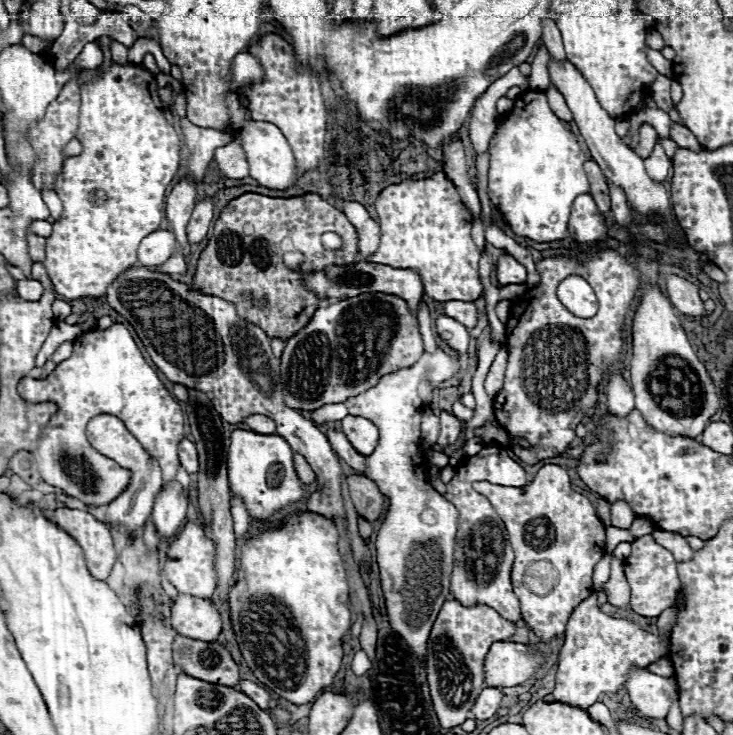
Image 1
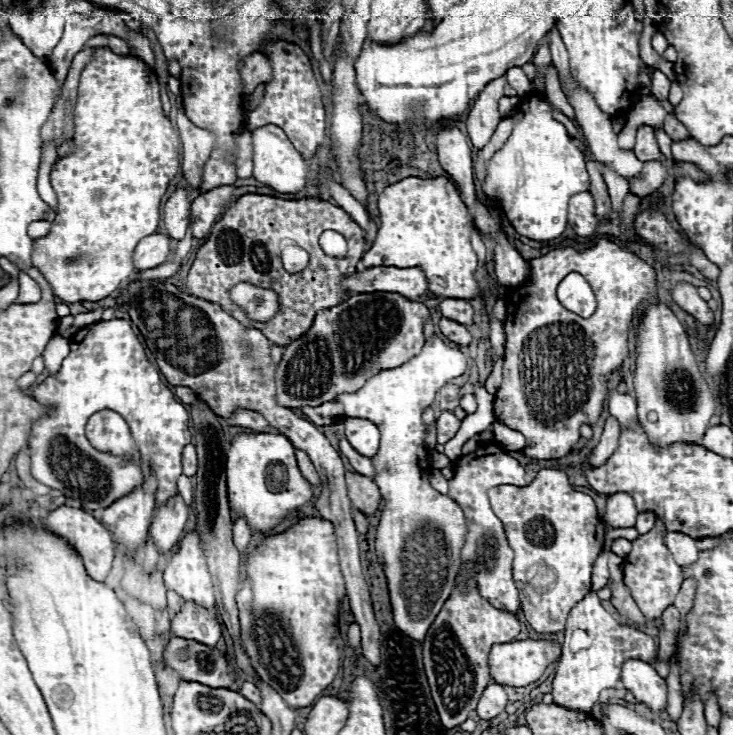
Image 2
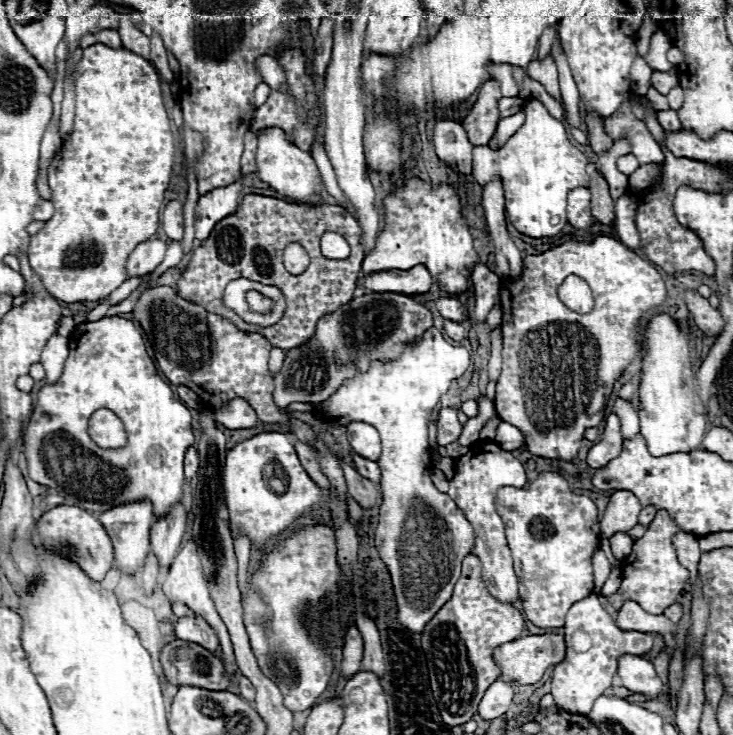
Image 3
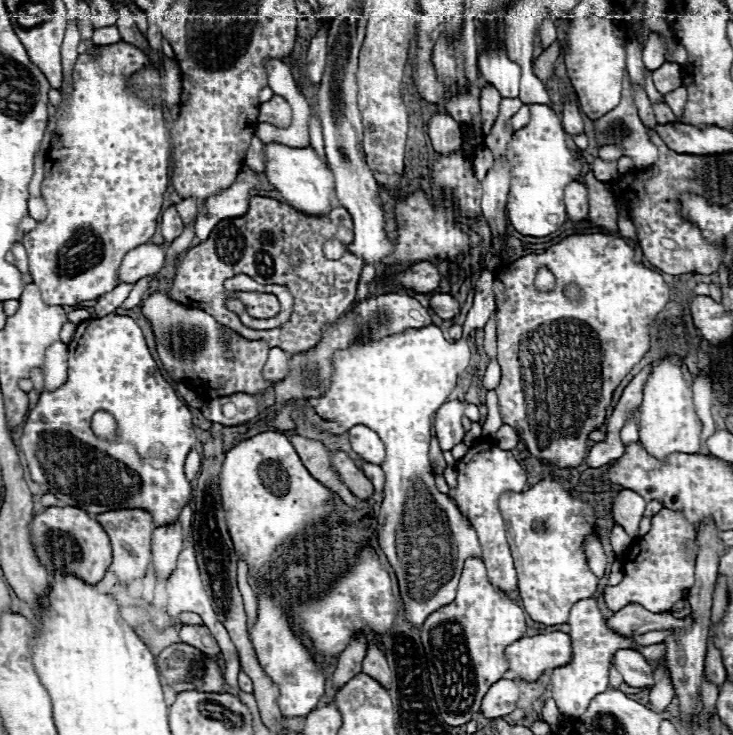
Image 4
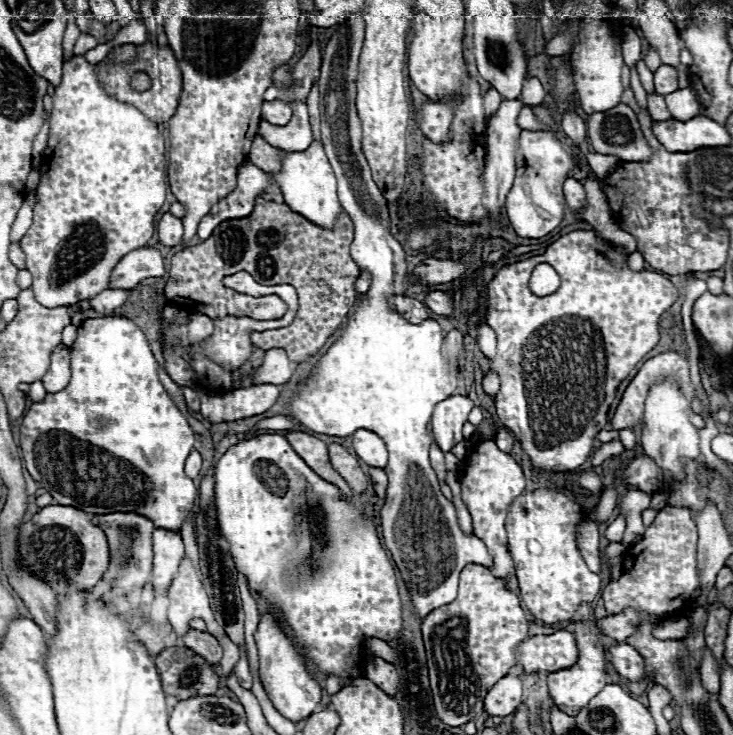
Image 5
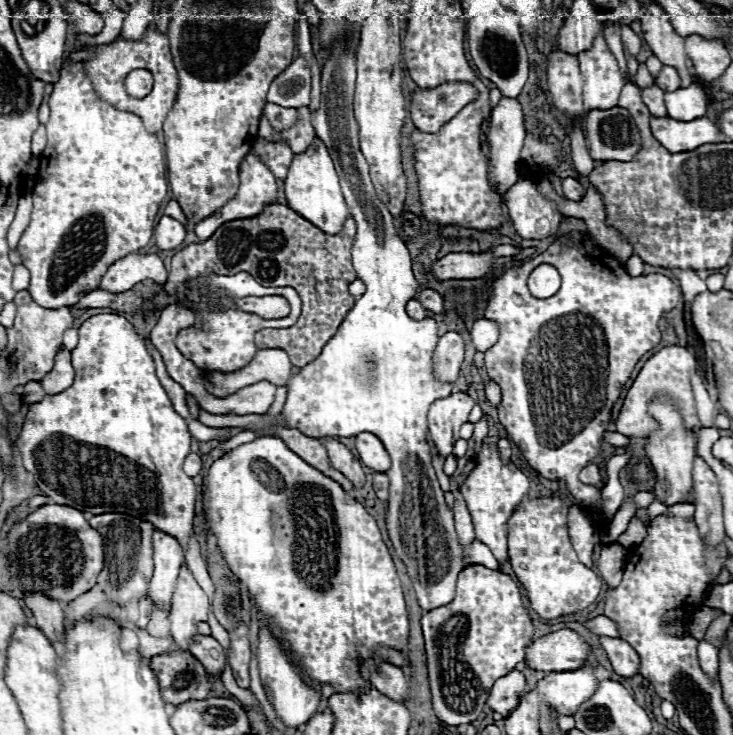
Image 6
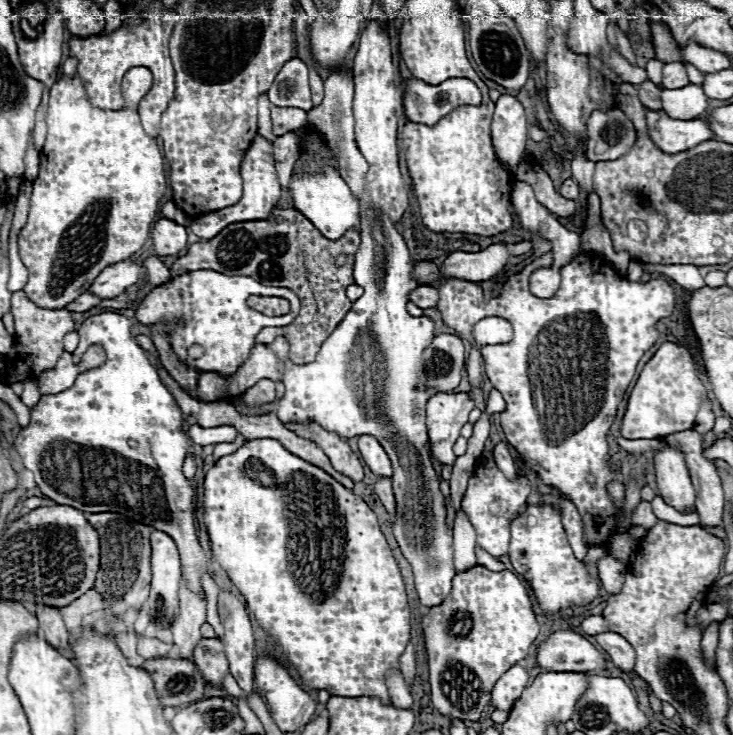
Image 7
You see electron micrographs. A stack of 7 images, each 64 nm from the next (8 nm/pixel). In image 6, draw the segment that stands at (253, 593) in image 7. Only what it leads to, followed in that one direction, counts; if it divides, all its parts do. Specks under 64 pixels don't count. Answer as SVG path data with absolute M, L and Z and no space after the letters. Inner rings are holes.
M260 436L248 444L242 444L234 450L230 450L222 458L218 458L208 470L206 494L208 494L206 520L210 524L210 532L216 536L218 548L224 556L224 562L232 570L234 578L246 588L260 618L270 626L270 630L280 634L278 638L282 640L284 648L290 652L292 660L304 670L304 674L312 682L332 684L338 694L362 692L362 690L370 688L372 672L376 672L376 668L380 668L382 662L388 662L384 656L380 656L378 650L380 648L402 650L408 644L408 612L406 612L406 604L404 604L402 584L396 574L388 546L382 540L382 534L378 530L374 516L366 512L364 504L354 500L352 496L348 496L340 488L340 484L336 484L334 480L328 480L328 476L324 476L322 472L316 472L316 468L312 468L310 464L300 460L300 456L296 456L292 450L288 450L288 446L280 438L274 438L274 436Z

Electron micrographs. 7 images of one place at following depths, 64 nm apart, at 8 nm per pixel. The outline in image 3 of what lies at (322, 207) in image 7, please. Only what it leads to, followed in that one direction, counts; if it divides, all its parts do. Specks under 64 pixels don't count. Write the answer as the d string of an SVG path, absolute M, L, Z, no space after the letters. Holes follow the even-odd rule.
M270 128L266 134L258 136L258 152L256 152L256 164L258 164L258 176L268 182L278 194L292 198L298 204L310 204L310 206L322 206L323 204L341 205L324 188L324 180L320 176L320 170L312 158L310 152L300 150L298 146L290 144L284 138L284 132L280 128Z

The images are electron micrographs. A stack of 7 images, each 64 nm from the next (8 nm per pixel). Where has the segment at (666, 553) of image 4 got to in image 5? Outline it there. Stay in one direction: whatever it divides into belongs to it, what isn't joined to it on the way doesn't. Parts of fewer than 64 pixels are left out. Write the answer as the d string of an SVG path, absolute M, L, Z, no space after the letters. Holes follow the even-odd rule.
M666 506L658 512L656 520L646 528L644 538L630 546L624 554L622 576L602 590L602 598L608 614L622 614L632 608L646 612L654 618L674 614L674 600L682 598L684 604L694 600L694 592L700 590L698 572L698 530L690 516L690 508Z

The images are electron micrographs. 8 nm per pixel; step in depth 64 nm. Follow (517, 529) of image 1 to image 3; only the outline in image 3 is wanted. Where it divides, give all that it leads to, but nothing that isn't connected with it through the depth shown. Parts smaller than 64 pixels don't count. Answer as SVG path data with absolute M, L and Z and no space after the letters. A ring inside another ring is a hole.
M542 472L528 488L500 488L496 510L504 520L526 618L540 628L562 628L568 608L594 590L592 552L600 546L596 504L576 496L556 472Z

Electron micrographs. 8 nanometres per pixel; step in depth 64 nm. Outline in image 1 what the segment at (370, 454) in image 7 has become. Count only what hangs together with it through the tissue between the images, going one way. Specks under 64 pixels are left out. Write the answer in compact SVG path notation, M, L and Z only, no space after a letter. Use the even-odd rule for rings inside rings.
M346 416L342 420L342 430L344 430L346 438L350 440L350 444L362 456L368 456L374 452L376 440L378 440L378 428L370 420L358 418L358 416Z

